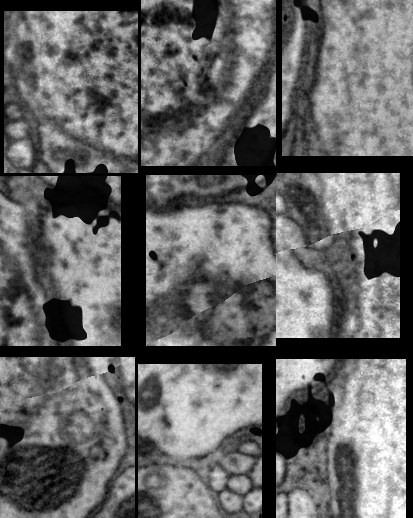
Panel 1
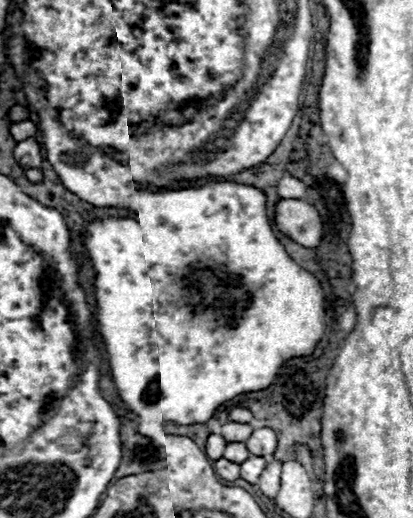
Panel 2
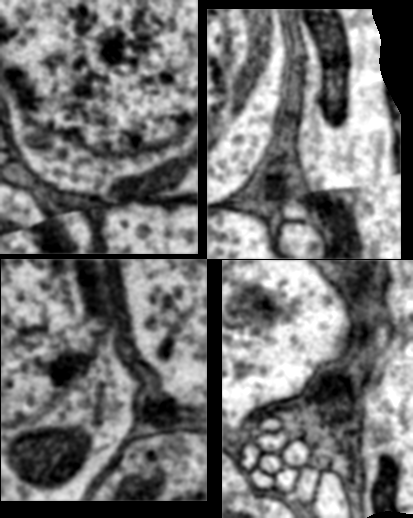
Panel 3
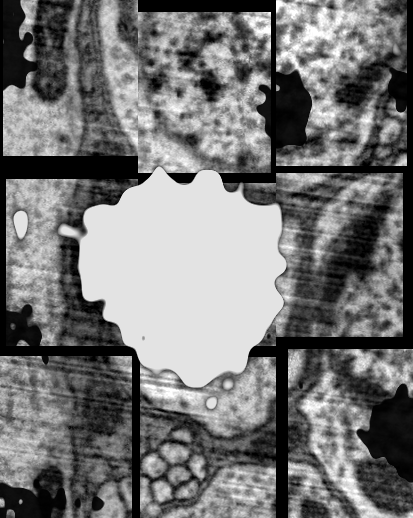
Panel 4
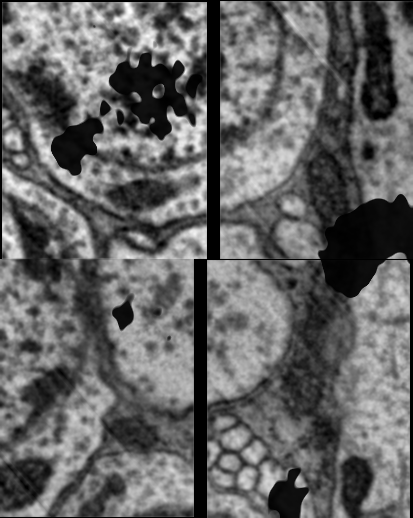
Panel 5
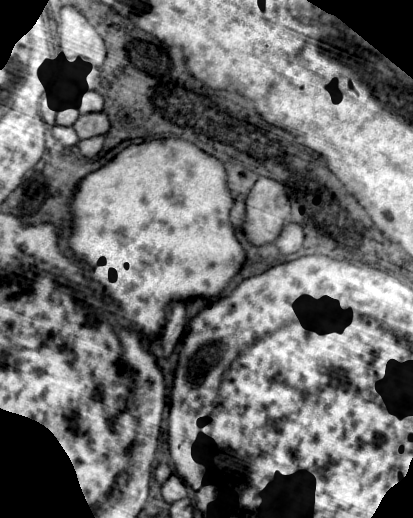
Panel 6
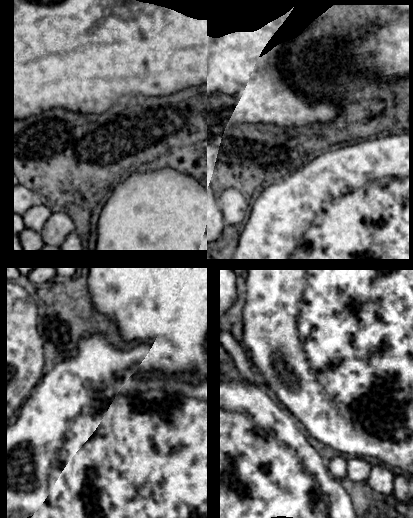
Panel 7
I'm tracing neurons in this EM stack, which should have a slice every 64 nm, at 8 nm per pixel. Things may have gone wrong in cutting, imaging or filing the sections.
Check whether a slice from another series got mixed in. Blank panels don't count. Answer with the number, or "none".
none

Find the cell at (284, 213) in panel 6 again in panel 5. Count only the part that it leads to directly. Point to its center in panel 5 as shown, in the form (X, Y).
(300, 241)

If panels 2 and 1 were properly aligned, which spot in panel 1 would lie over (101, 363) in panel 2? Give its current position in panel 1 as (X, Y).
(82, 364)

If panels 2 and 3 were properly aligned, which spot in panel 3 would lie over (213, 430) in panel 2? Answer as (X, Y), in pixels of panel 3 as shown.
(249, 444)

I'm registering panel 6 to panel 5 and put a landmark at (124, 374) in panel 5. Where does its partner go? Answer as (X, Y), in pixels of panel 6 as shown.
(71, 239)

